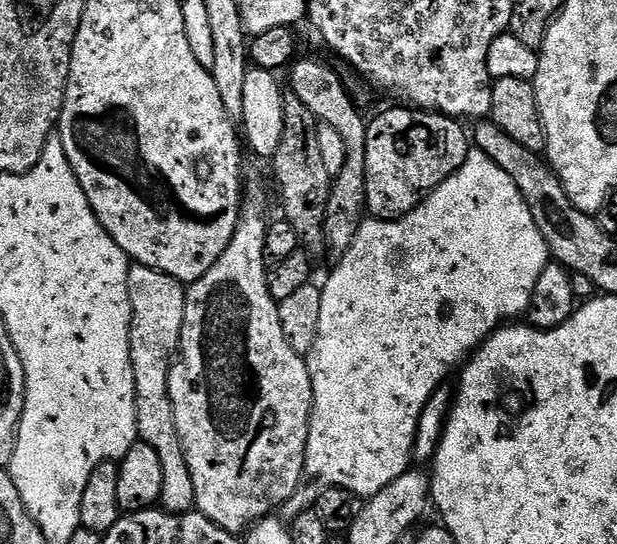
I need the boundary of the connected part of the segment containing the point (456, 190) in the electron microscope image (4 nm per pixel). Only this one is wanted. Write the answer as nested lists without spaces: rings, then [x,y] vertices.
[[[470,149],[465,157],[465,163],[457,169],[446,182],[440,182],[426,198],[409,214],[402,218],[395,218],[392,222],[380,220],[362,221],[359,232],[347,253],[340,255],[333,275],[321,286],[321,303],[319,304],[319,330],[315,336],[315,344],[307,356],[309,375],[313,385],[313,415],[307,436],[307,452],[305,453],[305,478],[298,486],[297,491],[279,507],[282,519],[291,520],[299,516],[299,512],[310,509],[316,503],[319,495],[327,486],[338,486],[349,490],[362,500],[368,500],[383,492],[387,484],[391,484],[400,475],[410,469],[411,455],[419,416],[431,400],[431,396],[442,385],[441,382],[449,374],[453,365],[464,363],[468,355],[472,354],[494,330],[506,321],[513,320],[516,314],[524,315],[533,301],[533,289],[539,280],[539,272],[549,265],[551,255],[549,247],[545,245],[545,237],[539,232],[519,188],[485,155],[482,150]]]

